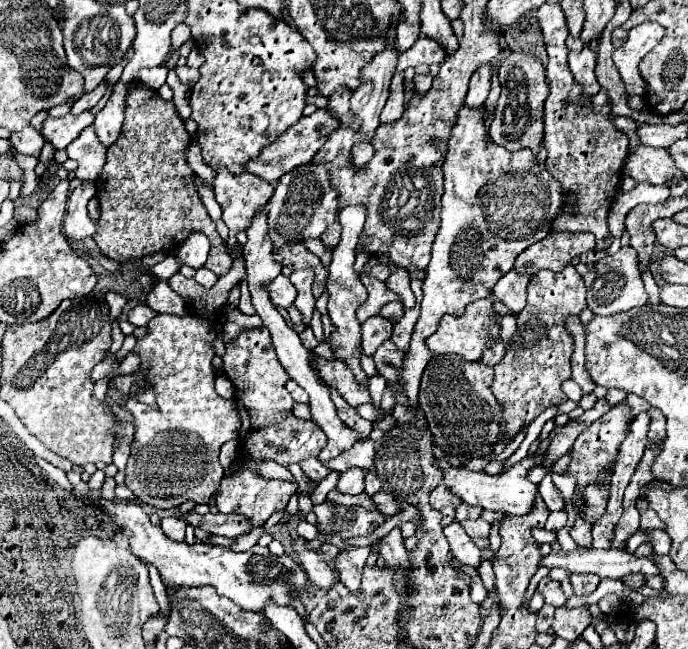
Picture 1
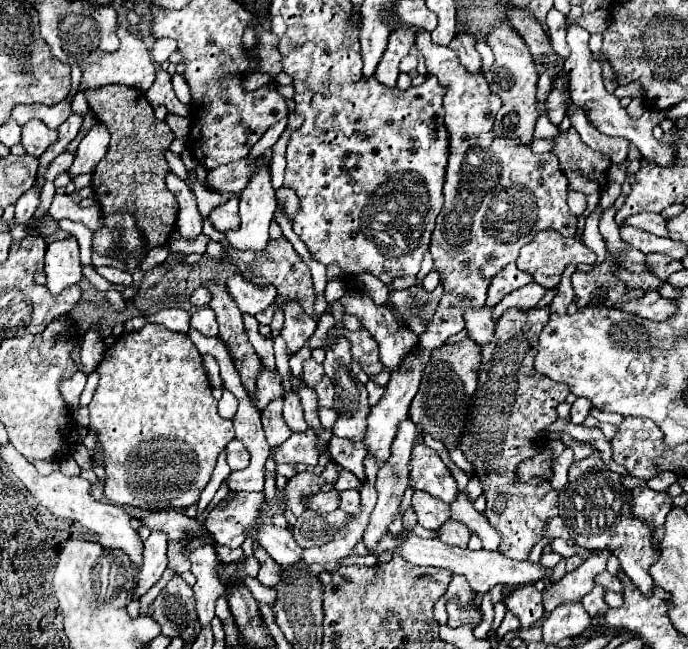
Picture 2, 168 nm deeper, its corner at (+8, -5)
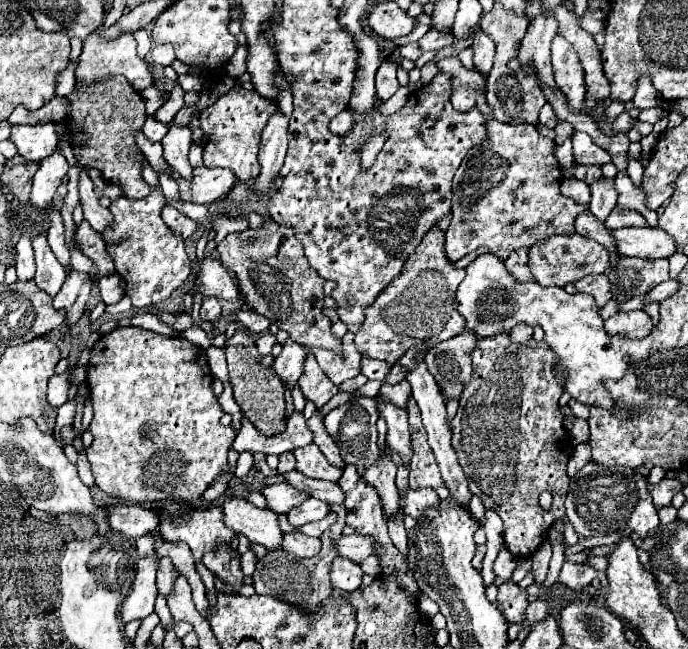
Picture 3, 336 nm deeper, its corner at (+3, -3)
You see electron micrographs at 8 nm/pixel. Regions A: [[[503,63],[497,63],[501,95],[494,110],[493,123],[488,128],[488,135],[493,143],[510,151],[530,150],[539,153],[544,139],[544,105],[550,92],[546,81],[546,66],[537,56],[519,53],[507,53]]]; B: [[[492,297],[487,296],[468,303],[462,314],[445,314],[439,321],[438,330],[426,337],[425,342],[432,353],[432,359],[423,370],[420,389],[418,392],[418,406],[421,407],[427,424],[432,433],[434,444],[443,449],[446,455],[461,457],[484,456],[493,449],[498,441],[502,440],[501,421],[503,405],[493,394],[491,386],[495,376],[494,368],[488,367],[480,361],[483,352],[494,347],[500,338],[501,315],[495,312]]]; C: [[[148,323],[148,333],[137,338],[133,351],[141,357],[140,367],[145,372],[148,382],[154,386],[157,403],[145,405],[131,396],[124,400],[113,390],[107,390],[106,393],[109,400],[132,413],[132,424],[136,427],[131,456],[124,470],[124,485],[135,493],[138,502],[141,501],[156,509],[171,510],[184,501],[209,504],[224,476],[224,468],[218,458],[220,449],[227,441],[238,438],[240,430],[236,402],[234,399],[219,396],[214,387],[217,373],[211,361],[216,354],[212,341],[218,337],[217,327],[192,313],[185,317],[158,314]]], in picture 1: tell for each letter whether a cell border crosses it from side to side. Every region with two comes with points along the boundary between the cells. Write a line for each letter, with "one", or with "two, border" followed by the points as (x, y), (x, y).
A: one
B: two, border (432, 356), (450, 352), (460, 355), (469, 361), (479, 361)
C: one

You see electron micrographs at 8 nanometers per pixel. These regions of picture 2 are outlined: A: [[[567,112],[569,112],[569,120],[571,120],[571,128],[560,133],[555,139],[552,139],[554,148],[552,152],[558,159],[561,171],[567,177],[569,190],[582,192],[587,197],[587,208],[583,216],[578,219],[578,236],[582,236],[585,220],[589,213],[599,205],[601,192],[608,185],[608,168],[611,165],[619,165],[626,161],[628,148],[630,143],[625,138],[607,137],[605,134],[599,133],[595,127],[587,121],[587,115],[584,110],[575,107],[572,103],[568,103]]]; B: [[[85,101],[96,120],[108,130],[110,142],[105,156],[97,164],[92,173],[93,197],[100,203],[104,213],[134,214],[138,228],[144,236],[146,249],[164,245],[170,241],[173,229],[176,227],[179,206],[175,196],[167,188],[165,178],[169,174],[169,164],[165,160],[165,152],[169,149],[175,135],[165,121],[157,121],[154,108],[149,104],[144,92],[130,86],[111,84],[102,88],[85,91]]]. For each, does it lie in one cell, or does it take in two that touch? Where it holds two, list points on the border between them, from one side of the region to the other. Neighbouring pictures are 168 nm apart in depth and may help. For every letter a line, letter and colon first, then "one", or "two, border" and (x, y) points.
A: two, border (571, 127), (585, 143), (592, 149), (605, 155), (612, 164)
B: one

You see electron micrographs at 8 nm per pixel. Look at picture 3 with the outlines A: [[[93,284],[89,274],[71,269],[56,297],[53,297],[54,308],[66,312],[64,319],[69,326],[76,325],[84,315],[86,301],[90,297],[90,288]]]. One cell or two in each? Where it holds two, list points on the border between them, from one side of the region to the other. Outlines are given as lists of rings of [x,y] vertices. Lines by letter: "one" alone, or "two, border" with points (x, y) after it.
A: one

